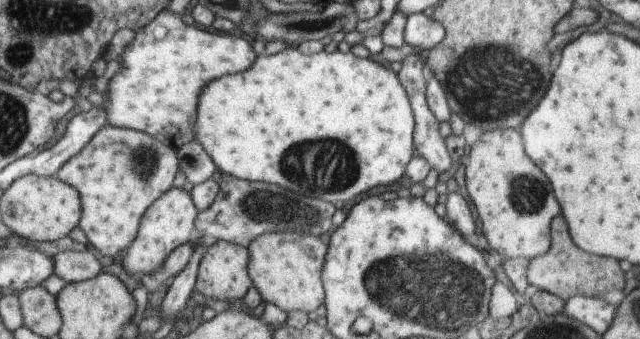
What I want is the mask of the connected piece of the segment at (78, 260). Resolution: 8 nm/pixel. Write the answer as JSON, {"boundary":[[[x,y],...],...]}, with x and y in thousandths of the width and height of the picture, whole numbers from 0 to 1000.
{"boundary":[[[138,737],[125,743],[97,743],[83,761],[84,808],[105,835],[144,826],[153,814],[159,782]]]}

